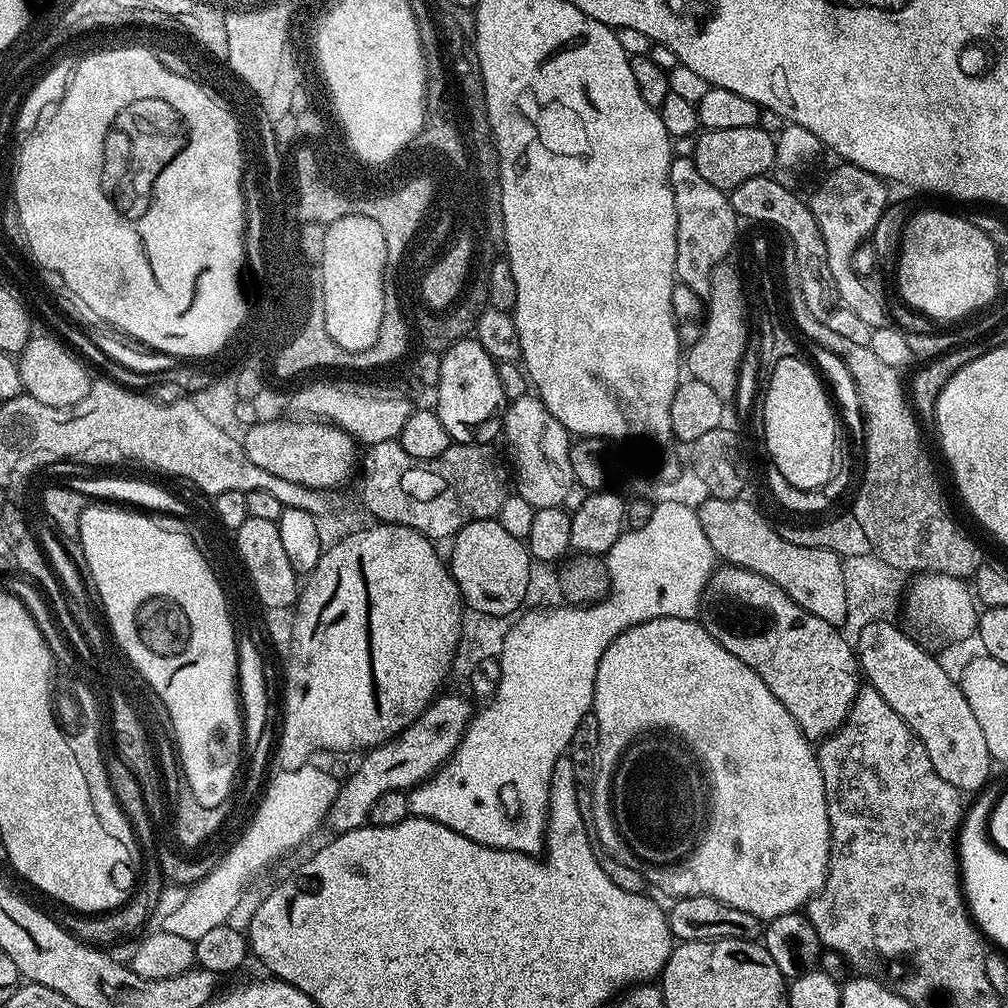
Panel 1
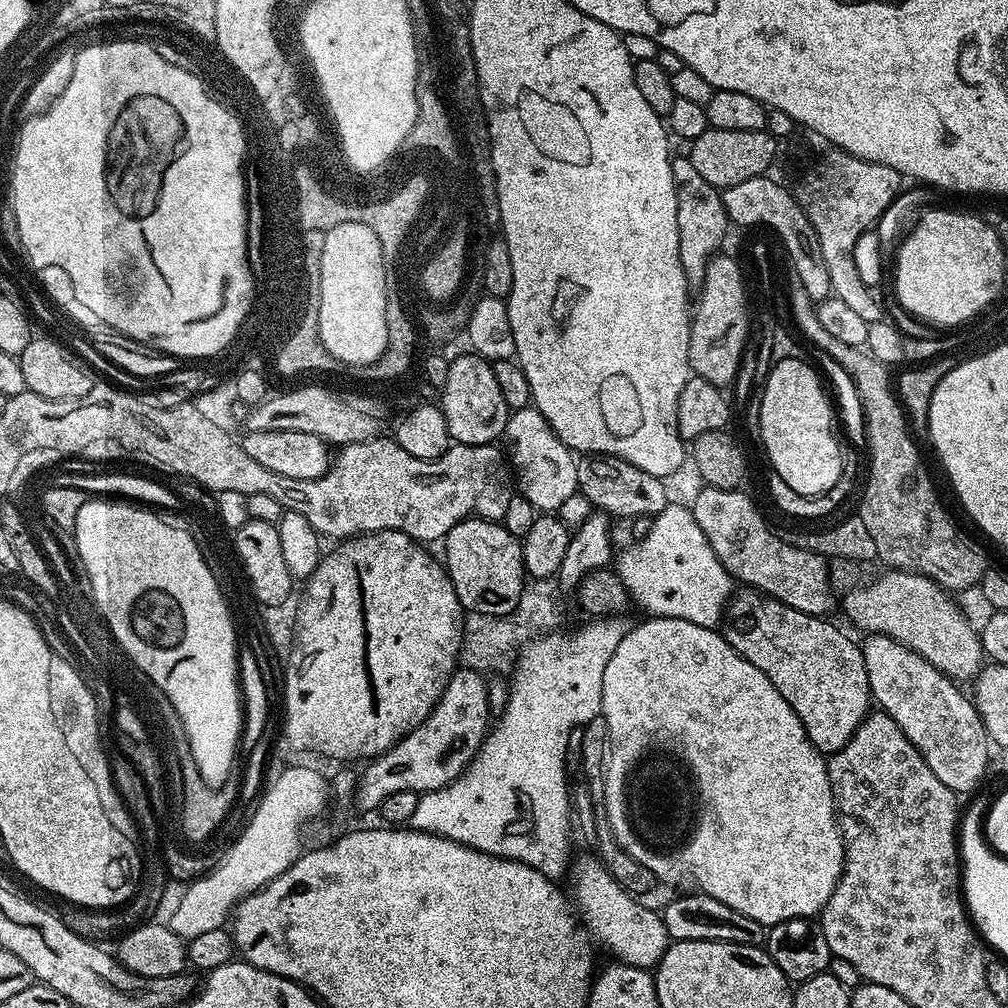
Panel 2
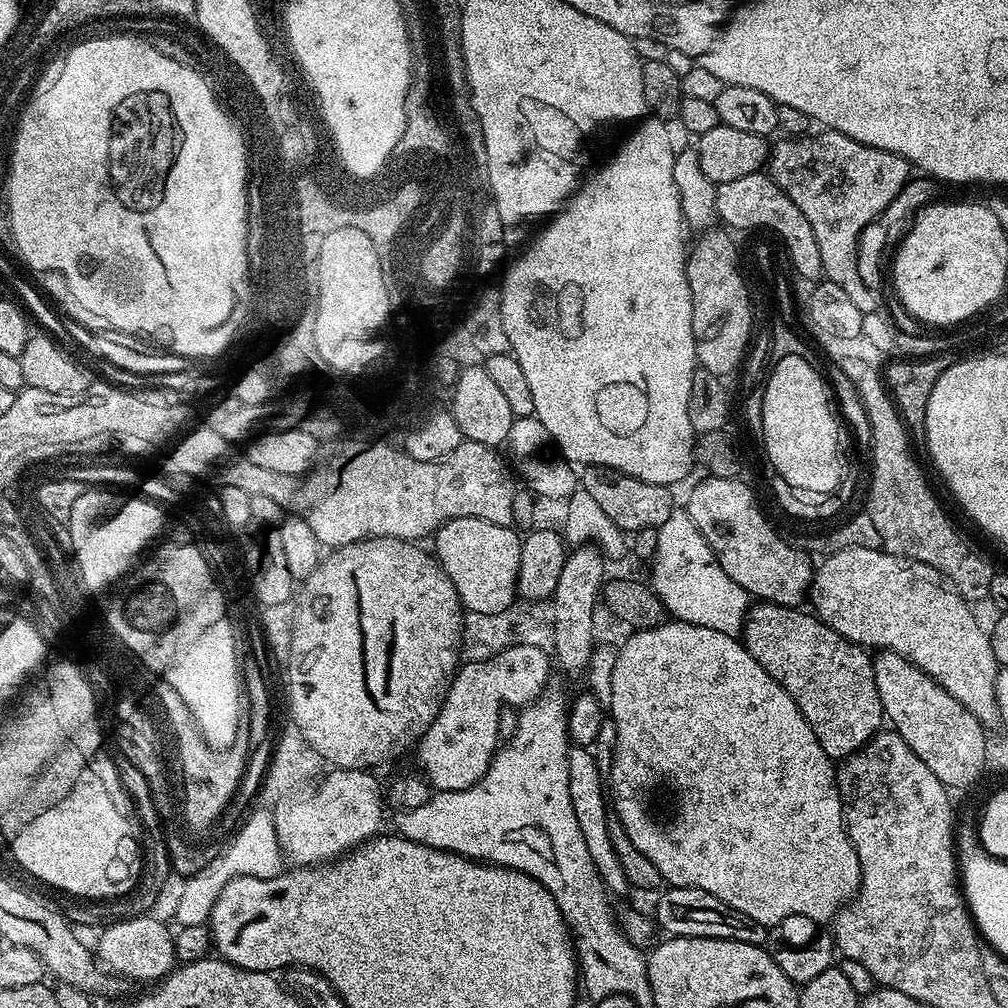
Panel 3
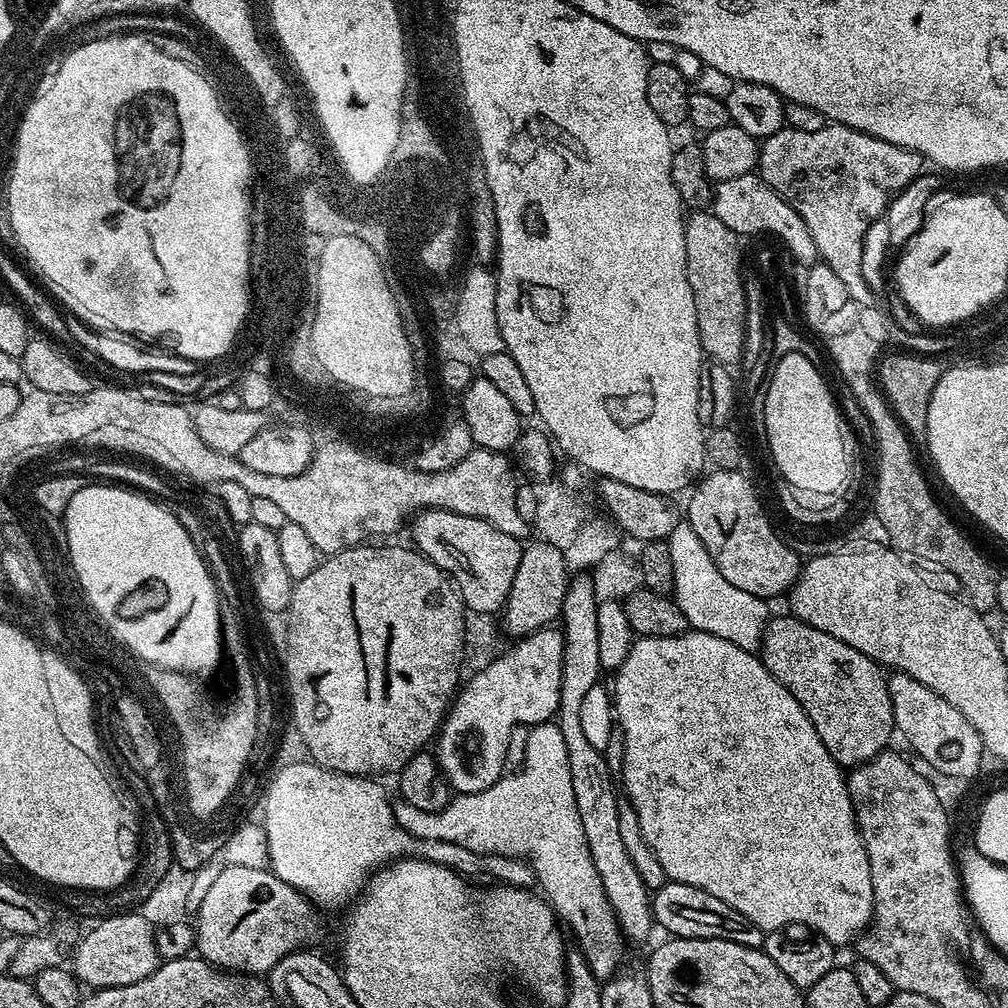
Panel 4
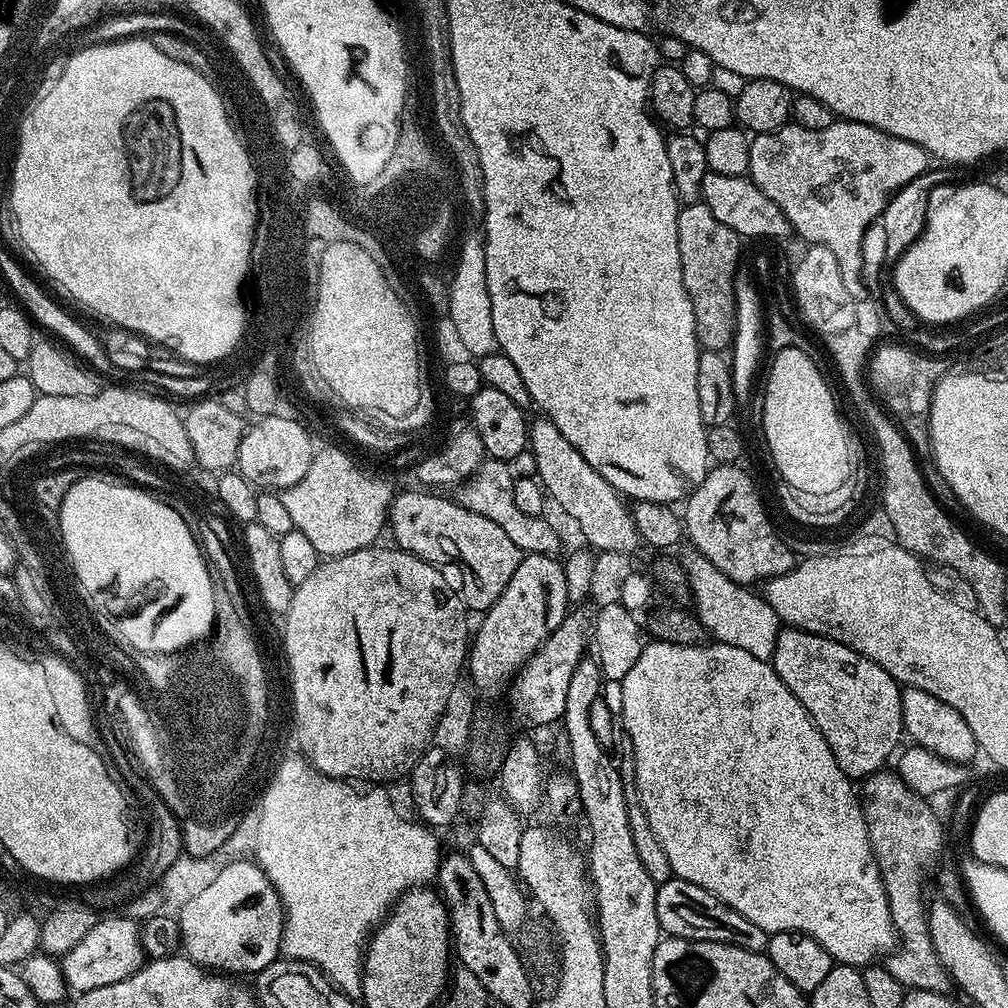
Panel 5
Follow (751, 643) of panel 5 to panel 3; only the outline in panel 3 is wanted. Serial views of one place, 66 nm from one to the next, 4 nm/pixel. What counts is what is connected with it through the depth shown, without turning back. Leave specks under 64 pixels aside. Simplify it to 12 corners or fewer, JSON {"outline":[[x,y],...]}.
{"outline":[[687,511],[659,528],[652,592],[673,621],[739,637],[750,597]]}

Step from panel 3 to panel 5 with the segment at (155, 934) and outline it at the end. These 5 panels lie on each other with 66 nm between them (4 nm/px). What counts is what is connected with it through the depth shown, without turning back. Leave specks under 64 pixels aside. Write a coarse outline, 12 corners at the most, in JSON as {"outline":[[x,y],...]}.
{"outline":[[124,914],[59,961],[73,993],[133,976],[146,957],[140,924]]}

